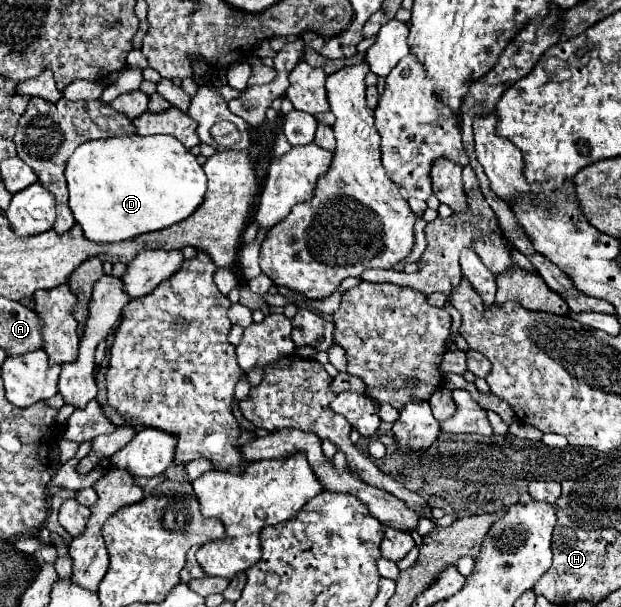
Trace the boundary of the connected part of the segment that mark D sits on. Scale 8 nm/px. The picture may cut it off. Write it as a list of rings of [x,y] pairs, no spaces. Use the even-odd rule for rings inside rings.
[[[123,136],[85,142],[65,170],[69,206],[93,242],[121,242],[185,220],[201,202],[207,178],[195,156],[173,136]]]

